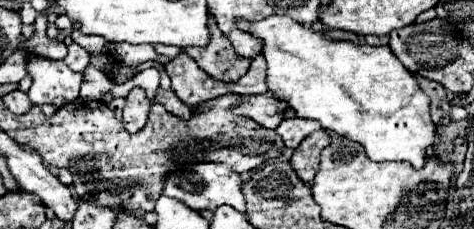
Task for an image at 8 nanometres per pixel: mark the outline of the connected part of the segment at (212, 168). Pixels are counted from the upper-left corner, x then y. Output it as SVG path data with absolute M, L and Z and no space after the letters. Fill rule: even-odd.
M193 163L193 165L187 165L183 169L171 171L165 177L163 195L179 199L195 211L199 211L199 209L211 209L213 211L219 205L231 205L233 209L245 213L245 199L241 193L241 185L243 185L241 177L221 163Z

